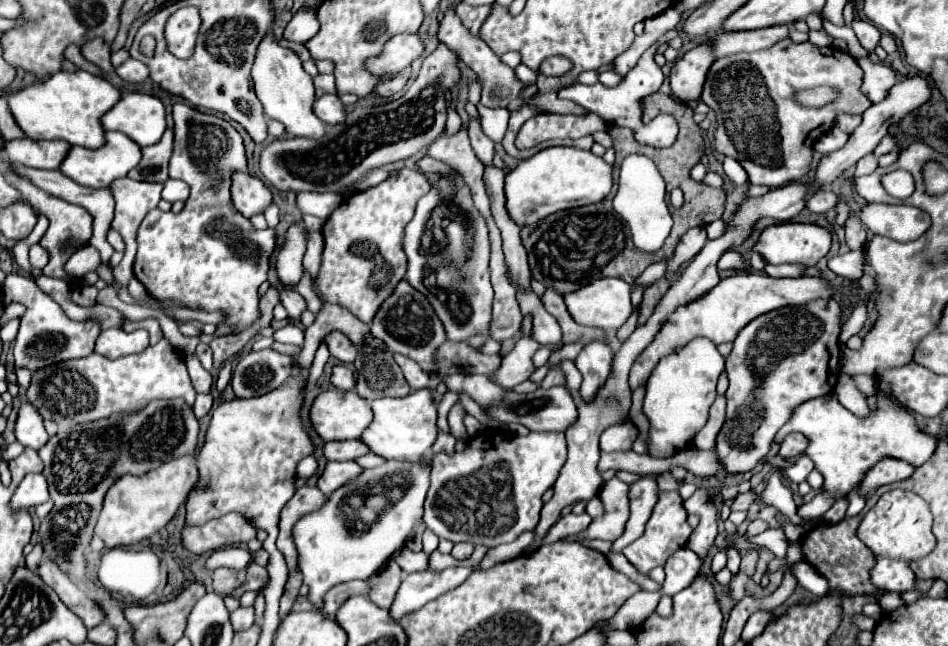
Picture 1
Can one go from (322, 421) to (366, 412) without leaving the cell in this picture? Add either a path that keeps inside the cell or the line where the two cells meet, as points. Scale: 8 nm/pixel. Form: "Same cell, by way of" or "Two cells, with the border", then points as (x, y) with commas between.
Same cell, by way of (344, 418)

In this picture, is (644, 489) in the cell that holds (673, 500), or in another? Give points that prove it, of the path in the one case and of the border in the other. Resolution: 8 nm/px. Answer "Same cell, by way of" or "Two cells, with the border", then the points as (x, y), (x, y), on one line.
Two cells, with the border (622, 554), (623, 549), (644, 534), (646, 523), (650, 519), (654, 505), (658, 502), (659, 491)

